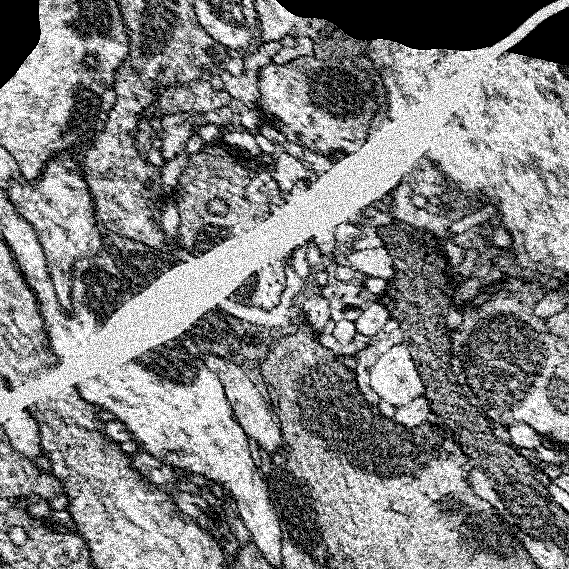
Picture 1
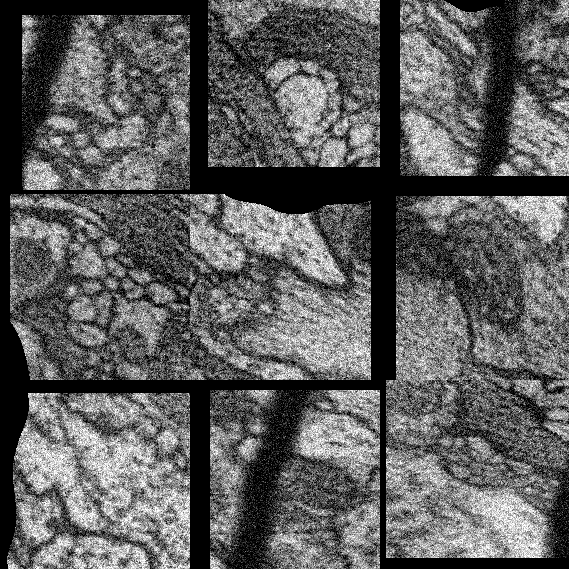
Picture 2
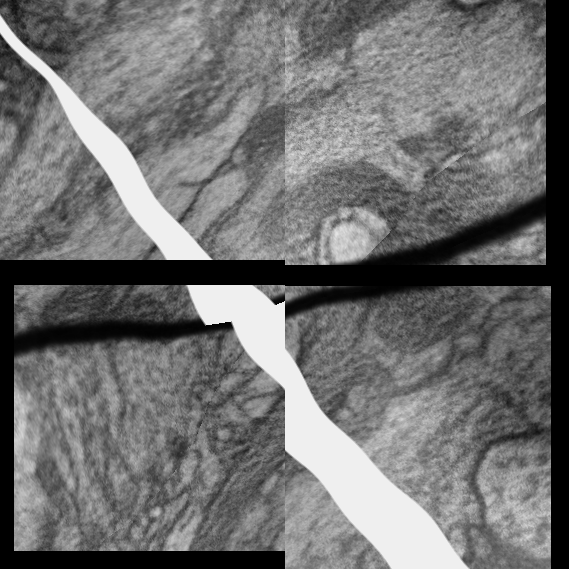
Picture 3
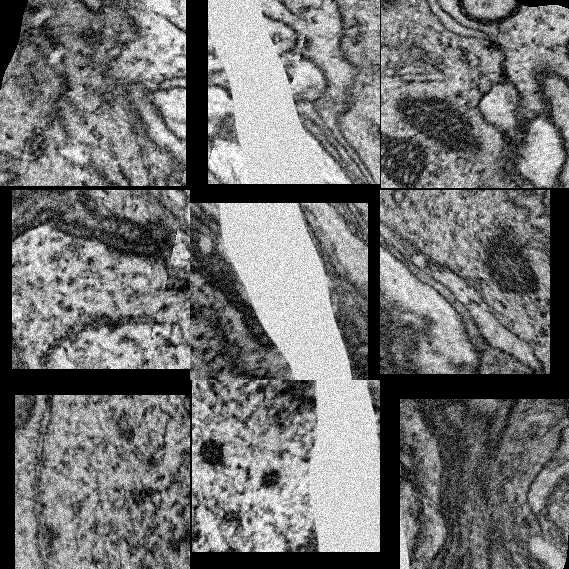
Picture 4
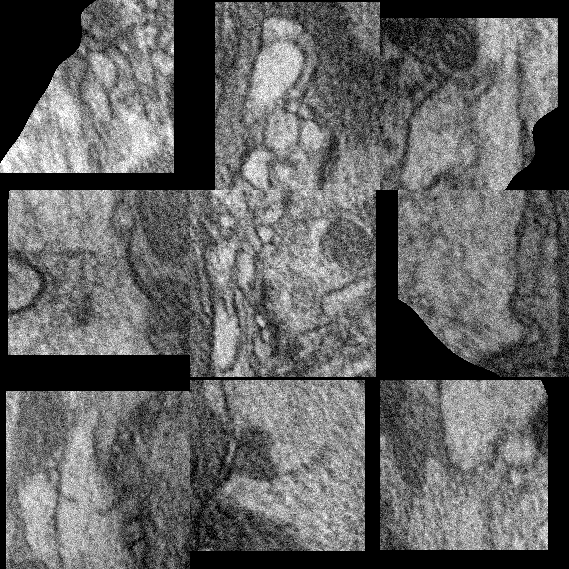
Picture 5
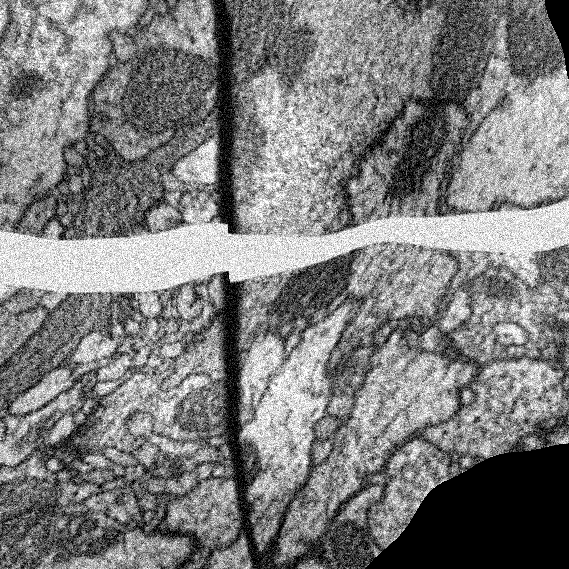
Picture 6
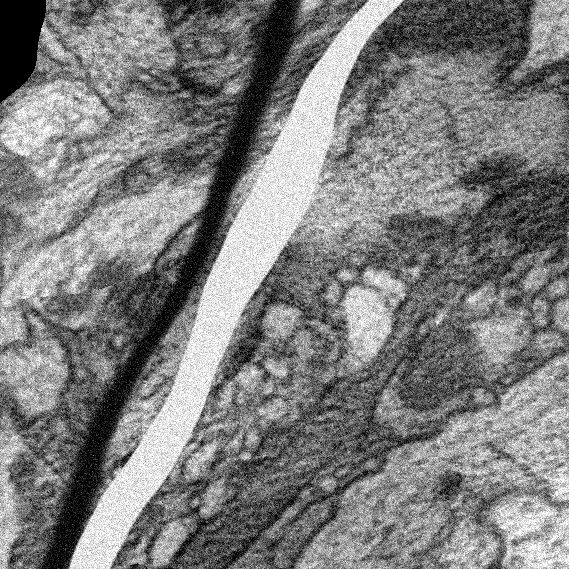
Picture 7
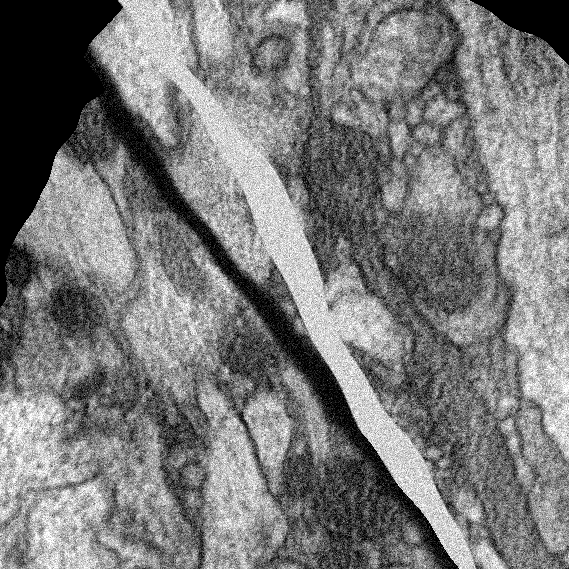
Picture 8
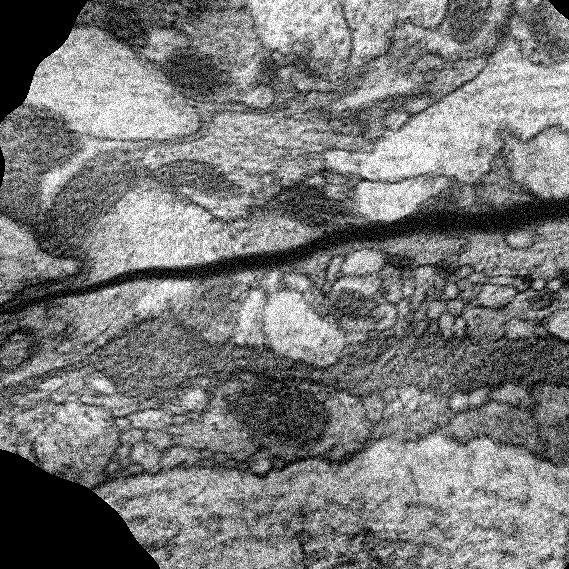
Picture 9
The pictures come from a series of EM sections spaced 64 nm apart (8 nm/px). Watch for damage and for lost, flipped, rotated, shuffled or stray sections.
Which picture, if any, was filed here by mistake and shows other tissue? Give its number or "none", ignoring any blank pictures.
4

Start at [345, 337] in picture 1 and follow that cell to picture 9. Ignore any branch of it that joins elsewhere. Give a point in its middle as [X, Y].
[366, 261]

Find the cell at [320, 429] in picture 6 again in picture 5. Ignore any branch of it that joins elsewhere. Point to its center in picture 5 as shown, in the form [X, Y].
[134, 531]

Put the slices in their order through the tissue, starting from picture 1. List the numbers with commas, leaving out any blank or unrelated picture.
1, 2, 3, 5, 6, 7, 8, 9

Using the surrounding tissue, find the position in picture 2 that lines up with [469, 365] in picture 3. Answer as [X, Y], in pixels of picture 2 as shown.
[167, 463]

